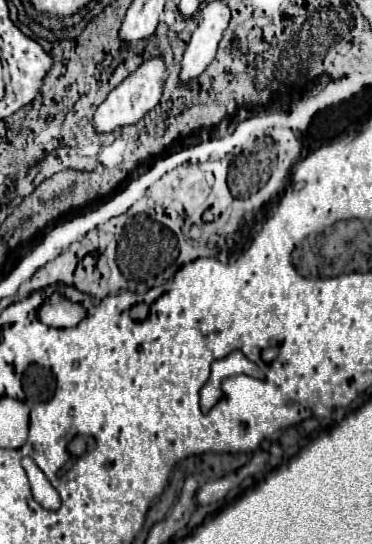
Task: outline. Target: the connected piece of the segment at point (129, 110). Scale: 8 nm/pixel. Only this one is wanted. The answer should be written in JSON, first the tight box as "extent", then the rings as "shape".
{"extent":[92,57,166,133],"shape":[[[152,57],[148,61],[144,61],[130,77],[126,77],[108,97],[106,101],[96,109],[96,115],[92,119],[94,123],[94,131],[96,133],[112,133],[120,127],[128,127],[138,123],[148,111],[152,111],[156,107],[156,103],[160,101],[162,95],[162,81],[166,75],[166,67],[162,57]]]}

